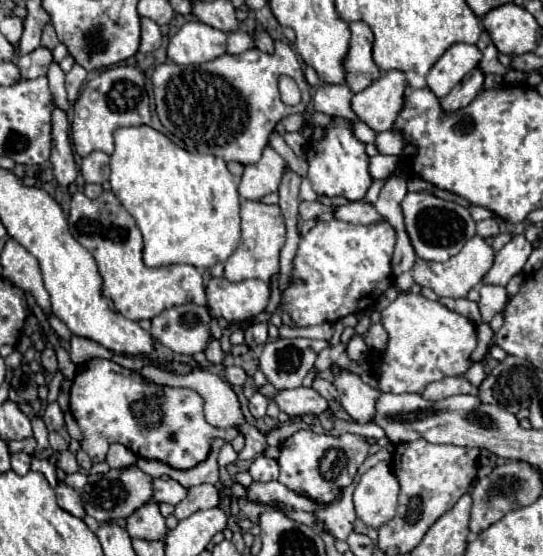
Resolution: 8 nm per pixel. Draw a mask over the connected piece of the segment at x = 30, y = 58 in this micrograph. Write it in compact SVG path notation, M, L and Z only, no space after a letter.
M37 47L33 53L27 53L19 59L17 67L23 75L23 79L35 79L35 77L41 77L41 75L47 75L47 69L53 61L53 55L49 49L45 47Z

